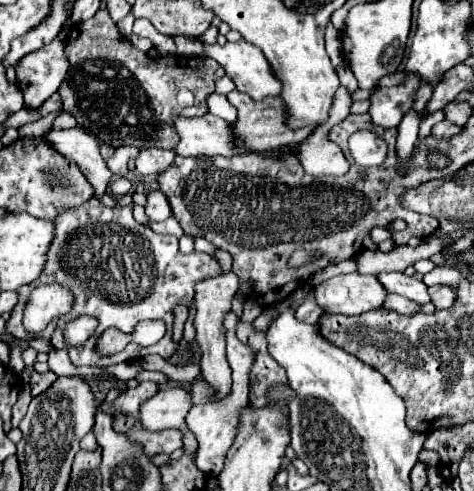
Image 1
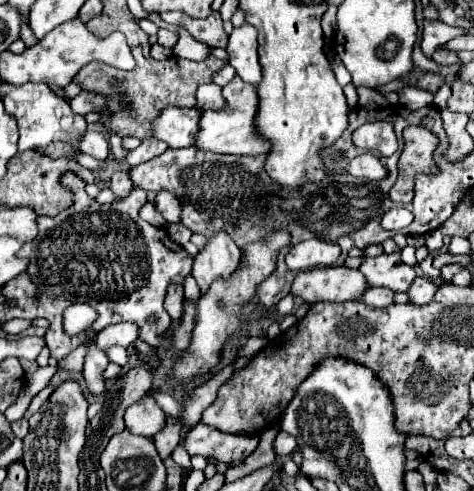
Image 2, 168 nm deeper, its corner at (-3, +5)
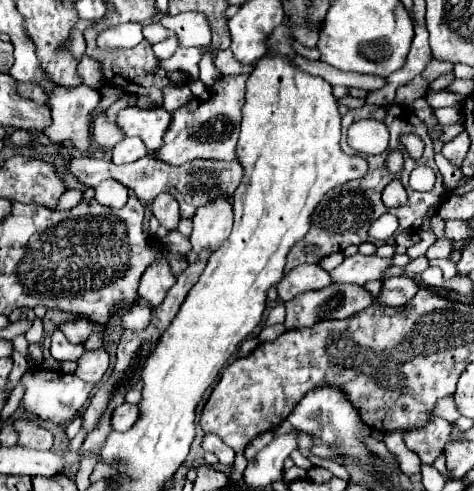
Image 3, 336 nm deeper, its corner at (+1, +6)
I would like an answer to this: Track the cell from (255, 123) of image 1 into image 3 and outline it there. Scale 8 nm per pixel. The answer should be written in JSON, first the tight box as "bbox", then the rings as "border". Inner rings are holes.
{"bbox":[152,75,248,165],"border":[[[226,75],[220,77],[204,95],[192,97],[186,105],[172,113],[172,125],[164,133],[164,145],[152,153],[156,159],[168,165],[184,165],[194,159],[236,159],[236,141],[242,121],[244,105],[244,87],[248,75]]]}

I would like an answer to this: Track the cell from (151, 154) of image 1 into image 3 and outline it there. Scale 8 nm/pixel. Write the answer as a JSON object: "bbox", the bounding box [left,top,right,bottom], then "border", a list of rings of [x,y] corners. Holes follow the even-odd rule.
{"bbox":[110,137,148,165],"border":[[[126,137],[122,139],[112,151],[110,151],[110,159],[116,165],[124,165],[124,163],[132,163],[138,161],[140,157],[144,157],[148,153],[148,149],[144,147],[144,143],[140,141],[140,137]]]}

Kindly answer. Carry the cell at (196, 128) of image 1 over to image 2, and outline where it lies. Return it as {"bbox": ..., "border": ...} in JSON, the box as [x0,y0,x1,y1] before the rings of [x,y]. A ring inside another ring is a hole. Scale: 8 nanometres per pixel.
{"bbox":[154,106,202,148],"border":[[[168,106],[154,122],[154,136],[166,142],[170,148],[192,146],[192,138],[200,128],[200,114],[202,110],[198,108]]]}

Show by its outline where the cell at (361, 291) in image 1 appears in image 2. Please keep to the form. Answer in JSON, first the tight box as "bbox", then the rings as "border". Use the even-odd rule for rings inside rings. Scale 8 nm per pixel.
{"bbox":[292,266,368,302],"border":[[[326,266],[312,268],[310,272],[300,272],[292,284],[292,294],[300,296],[304,302],[352,302],[360,300],[368,282],[360,270],[346,266]]]}

